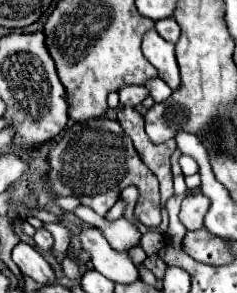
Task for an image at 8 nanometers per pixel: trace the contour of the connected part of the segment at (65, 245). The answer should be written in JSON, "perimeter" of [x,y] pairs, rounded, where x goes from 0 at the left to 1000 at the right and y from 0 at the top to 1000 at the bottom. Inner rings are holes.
{"perimeter":[[[198,768],[198,782],[224,795],[232,809],[232,836],[224,836],[224,863],[283,863],[291,850],[291,829],[300,829],[300,809],[308,809],[308,788],[266,775],[266,768]]]}

